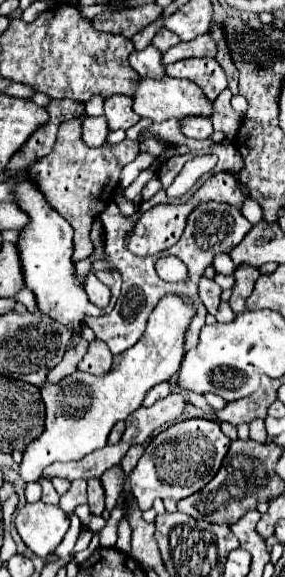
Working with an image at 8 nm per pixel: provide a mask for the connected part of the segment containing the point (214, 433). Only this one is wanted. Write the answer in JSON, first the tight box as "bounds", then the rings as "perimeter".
{"bounds":[129,419,231,511],"perimeter":[[[189,419],[171,425],[159,433],[141,455],[137,467],[129,473],[131,491],[141,511],[153,507],[155,499],[185,499],[195,491],[203,489],[219,471],[231,439],[221,431],[219,423],[207,419]]]}

